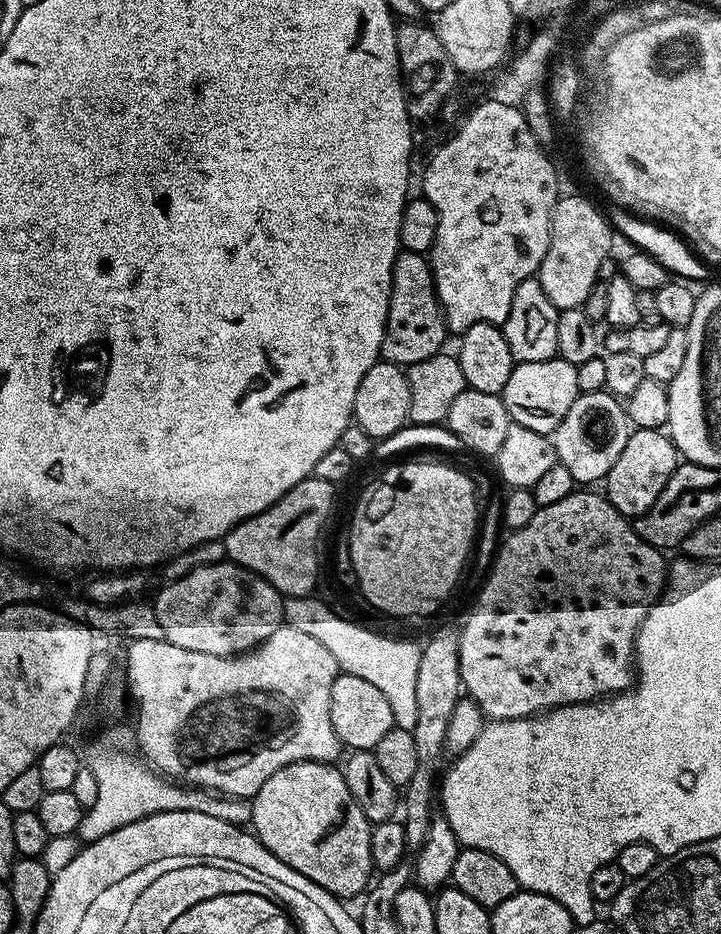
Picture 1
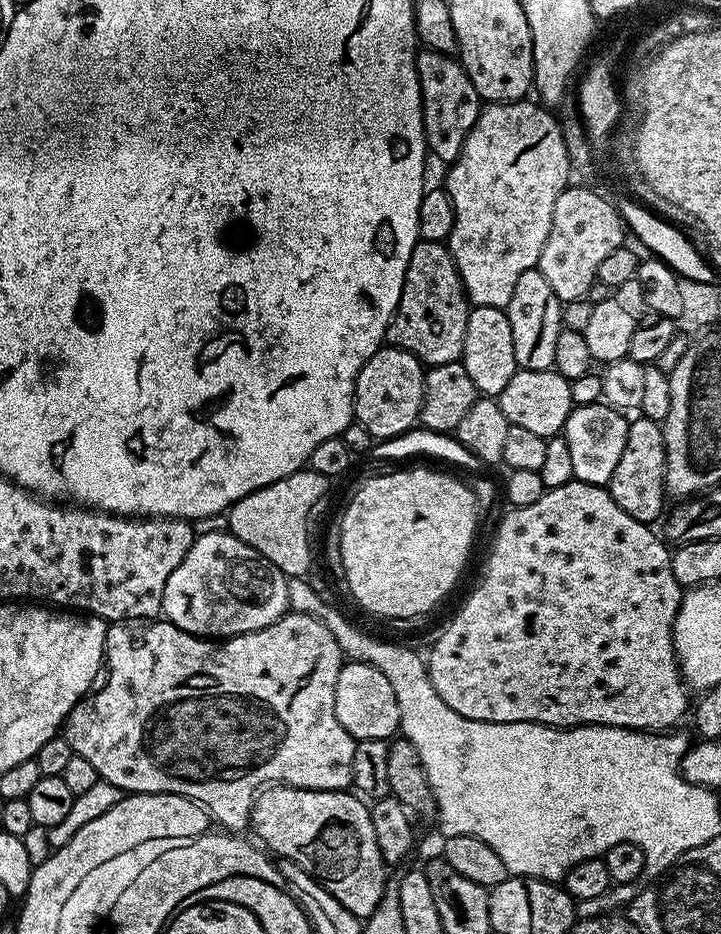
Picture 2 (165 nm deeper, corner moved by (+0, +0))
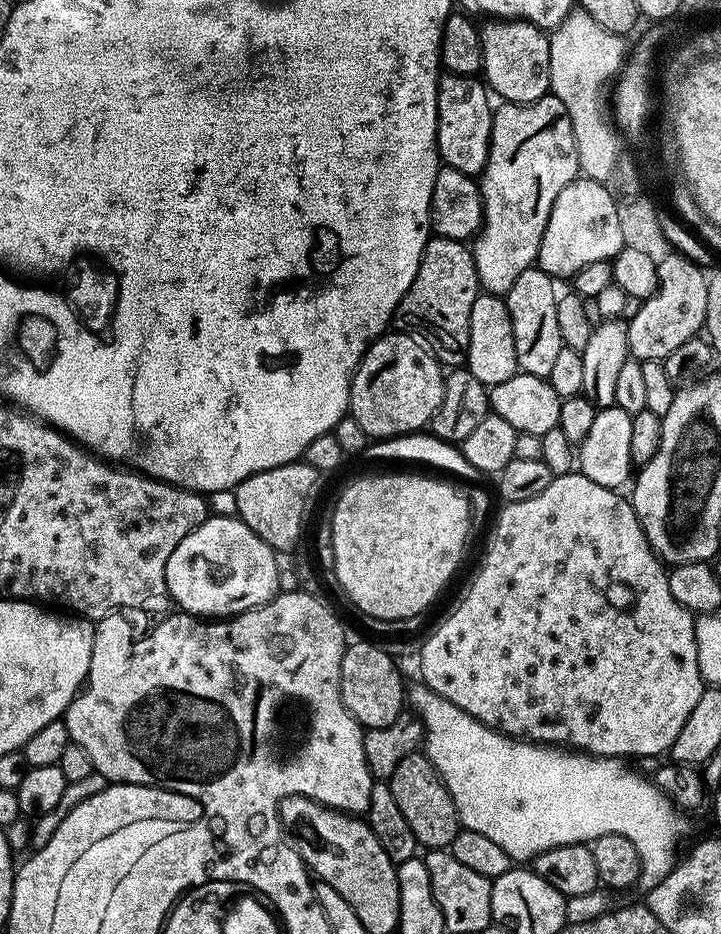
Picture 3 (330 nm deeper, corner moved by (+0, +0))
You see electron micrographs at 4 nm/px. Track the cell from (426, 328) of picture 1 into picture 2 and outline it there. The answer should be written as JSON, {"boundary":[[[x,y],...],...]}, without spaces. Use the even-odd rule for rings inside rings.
{"boundary":[[[419,239],[406,266],[402,298],[388,325],[387,343],[413,352],[428,366],[460,360],[464,354],[469,311],[470,301],[447,243]]]}

